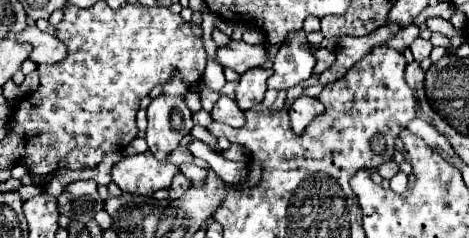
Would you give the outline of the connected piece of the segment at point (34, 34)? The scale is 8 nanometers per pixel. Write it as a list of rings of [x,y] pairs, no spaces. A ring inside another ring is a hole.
[[[28,26],[24,32],[20,32],[18,36],[20,42],[30,42],[34,46],[30,58],[36,64],[56,64],[66,56],[66,48],[64,42],[60,42],[60,38],[46,34],[42,30],[38,30],[36,26]]]

